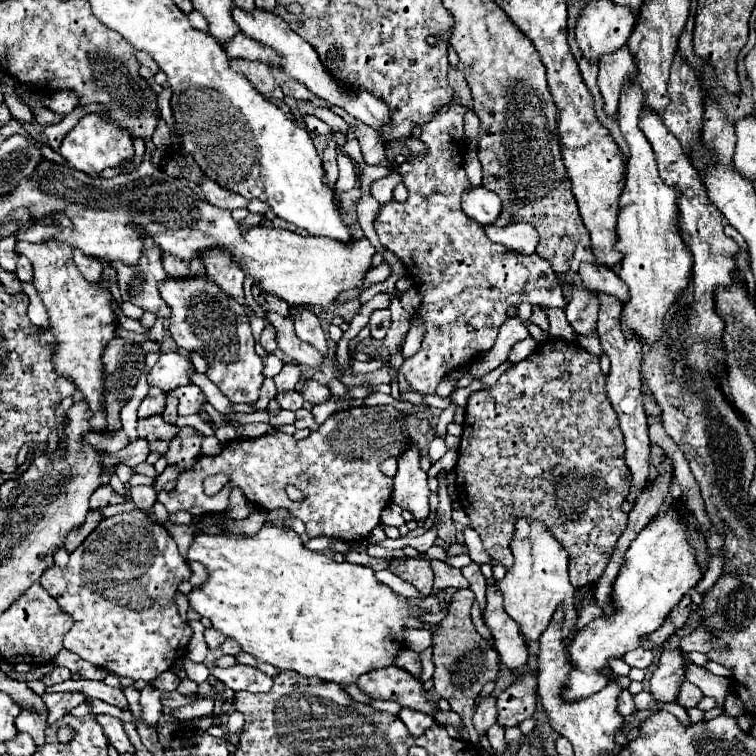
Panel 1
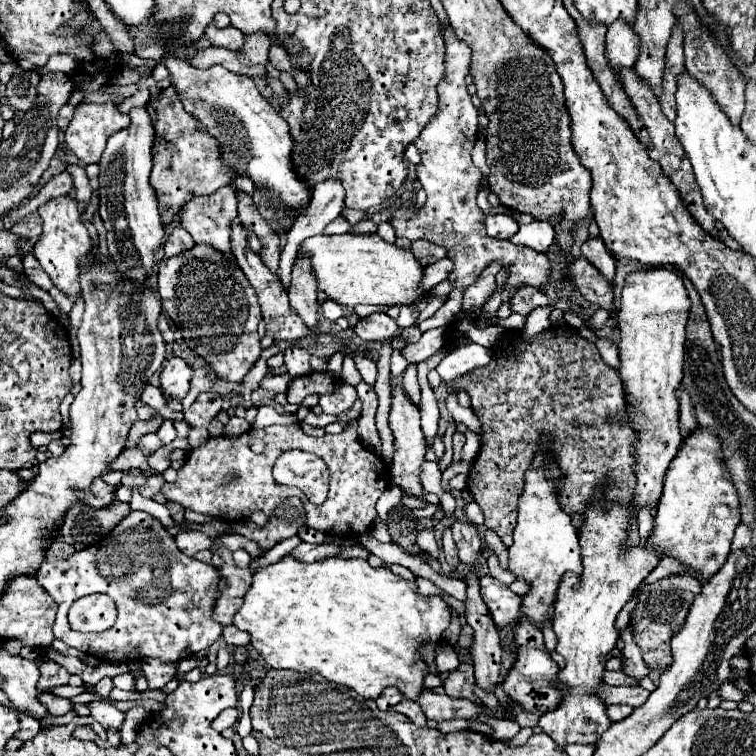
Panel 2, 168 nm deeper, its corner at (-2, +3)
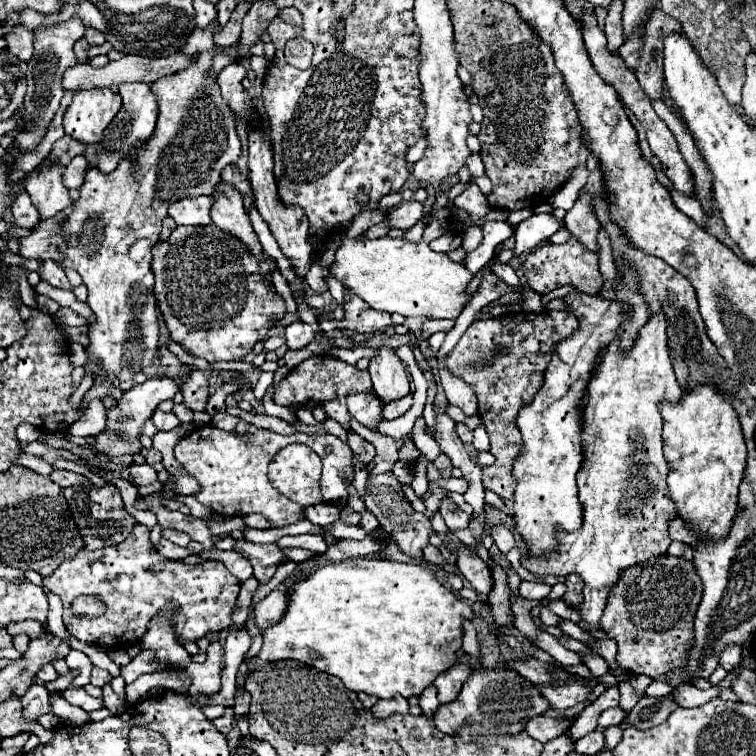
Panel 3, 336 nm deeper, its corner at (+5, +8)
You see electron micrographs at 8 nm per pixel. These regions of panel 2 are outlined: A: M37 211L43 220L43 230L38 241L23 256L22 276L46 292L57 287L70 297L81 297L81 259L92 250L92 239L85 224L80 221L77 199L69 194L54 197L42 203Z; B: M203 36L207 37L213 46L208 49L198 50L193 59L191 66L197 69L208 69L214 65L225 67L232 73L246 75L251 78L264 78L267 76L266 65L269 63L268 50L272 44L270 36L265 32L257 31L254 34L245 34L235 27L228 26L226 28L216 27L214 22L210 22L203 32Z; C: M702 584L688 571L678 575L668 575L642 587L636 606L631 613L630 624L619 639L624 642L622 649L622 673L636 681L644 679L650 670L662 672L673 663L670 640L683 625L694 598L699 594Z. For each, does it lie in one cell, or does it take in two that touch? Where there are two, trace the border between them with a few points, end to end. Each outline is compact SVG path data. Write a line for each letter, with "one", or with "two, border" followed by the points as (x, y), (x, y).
A: two, border (31, 250), (33, 256), (55, 286)
B: two, border (245, 34), (241, 47), (237, 50), (217, 45), (213, 46)
C: two, border (629, 626), (632, 628), (633, 640), (639, 648), (643, 661), (649, 670)

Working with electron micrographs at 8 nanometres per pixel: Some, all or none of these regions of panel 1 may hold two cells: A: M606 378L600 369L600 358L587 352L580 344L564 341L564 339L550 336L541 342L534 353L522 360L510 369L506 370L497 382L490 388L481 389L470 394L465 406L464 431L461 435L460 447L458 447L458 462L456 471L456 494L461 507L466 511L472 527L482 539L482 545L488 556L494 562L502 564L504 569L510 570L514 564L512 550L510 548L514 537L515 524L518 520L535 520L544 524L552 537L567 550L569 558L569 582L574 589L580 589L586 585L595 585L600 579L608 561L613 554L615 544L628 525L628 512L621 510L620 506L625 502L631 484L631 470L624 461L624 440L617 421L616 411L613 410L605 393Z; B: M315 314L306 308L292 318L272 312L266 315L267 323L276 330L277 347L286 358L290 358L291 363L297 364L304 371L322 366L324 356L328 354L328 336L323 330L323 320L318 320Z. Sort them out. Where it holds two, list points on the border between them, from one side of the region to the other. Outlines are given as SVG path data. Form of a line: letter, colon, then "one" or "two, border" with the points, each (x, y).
A: one
B: two, border (292, 318), (294, 333), (323, 356)

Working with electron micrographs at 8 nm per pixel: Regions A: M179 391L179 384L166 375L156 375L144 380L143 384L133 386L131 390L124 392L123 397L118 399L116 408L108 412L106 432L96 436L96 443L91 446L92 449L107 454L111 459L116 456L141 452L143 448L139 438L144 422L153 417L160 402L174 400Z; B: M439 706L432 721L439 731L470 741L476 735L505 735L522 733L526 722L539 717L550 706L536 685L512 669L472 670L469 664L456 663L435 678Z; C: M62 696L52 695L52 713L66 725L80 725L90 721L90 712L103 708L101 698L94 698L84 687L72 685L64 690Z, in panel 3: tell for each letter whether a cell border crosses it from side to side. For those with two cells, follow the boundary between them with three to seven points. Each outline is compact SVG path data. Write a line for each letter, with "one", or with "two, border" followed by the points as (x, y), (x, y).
A: one
B: two, border (473, 670), (462, 684), (456, 698), (440, 703)
C: two, border (61, 697), (64, 697), (70, 703), (82, 707), (88, 713)

